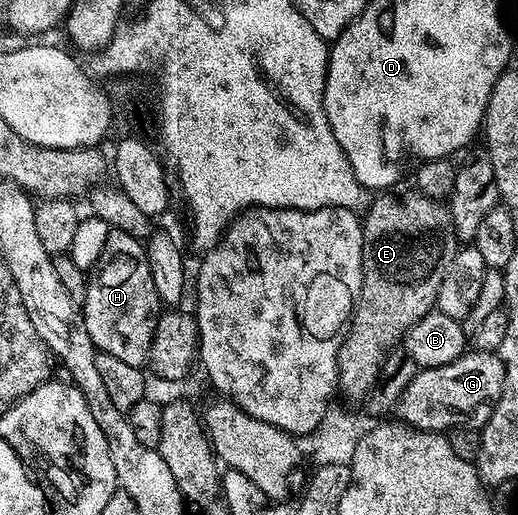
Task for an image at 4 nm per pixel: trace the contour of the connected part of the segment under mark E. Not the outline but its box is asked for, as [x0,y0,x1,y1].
[336,188,458,403]

